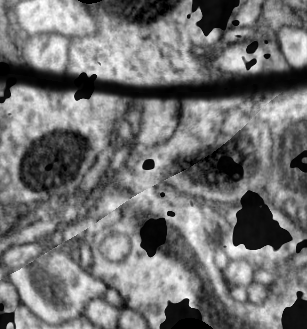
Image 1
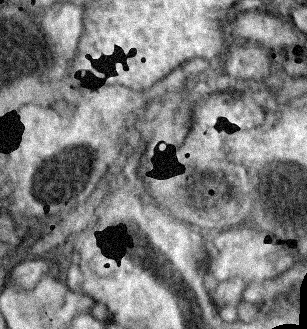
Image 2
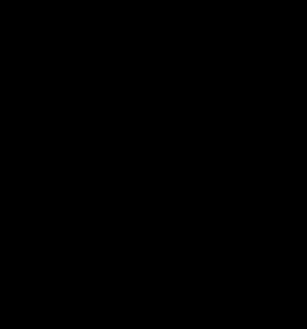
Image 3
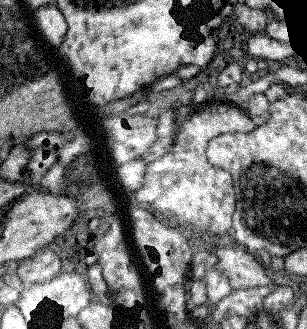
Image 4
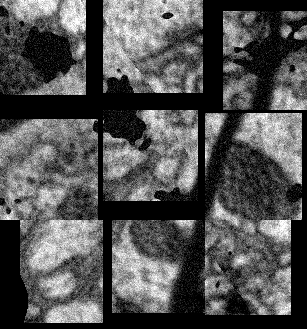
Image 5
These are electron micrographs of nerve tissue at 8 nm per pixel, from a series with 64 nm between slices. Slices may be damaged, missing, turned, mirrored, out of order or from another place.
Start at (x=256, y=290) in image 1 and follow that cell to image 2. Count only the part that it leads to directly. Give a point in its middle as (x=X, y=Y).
(x=247, y=313)

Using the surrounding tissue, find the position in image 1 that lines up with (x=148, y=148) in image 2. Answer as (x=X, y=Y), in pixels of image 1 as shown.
(x=137, y=141)

